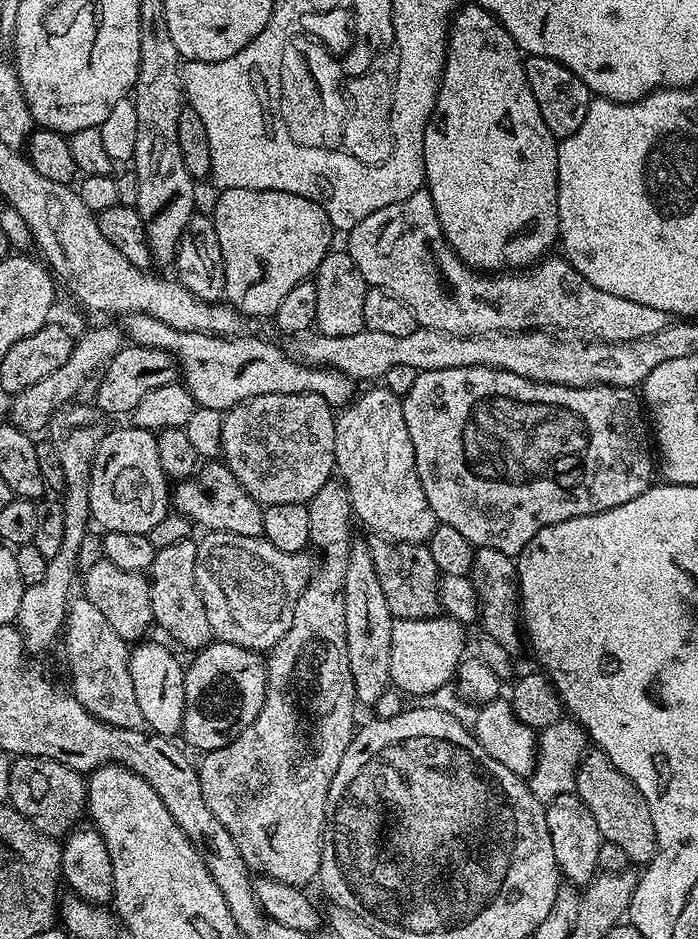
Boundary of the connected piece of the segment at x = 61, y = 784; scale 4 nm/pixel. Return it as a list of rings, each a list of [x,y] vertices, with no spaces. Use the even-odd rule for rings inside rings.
[[[17,756],[11,761],[7,803],[22,814],[42,834],[63,838],[85,819],[88,781],[62,762],[37,756]]]

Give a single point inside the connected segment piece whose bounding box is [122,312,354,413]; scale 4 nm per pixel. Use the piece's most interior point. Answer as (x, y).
(220, 371)

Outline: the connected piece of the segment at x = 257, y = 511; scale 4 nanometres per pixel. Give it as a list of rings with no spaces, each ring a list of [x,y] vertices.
[[[219,459],[201,463],[196,473],[179,481],[174,488],[174,508],[204,532],[229,532],[243,536],[264,535],[264,508],[242,490],[238,478]]]

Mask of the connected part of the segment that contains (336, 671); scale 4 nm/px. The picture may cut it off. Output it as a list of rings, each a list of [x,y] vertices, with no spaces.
[[[333,478],[314,494],[314,498],[307,503],[310,514],[310,544],[314,549],[320,551],[320,560],[315,565],[312,576],[308,579],[308,585],[302,590],[298,598],[298,606],[294,606],[294,622],[290,622],[290,630],[282,634],[282,638],[275,644],[266,656],[268,665],[268,681],[266,682],[266,698],[262,702],[262,710],[258,710],[258,718],[238,734],[226,746],[222,746],[213,752],[203,753],[198,760],[198,771],[200,774],[200,785],[202,786],[202,798],[206,798],[206,806],[210,806],[210,814],[230,830],[230,838],[234,838],[234,846],[242,854],[246,866],[253,873],[260,876],[269,876],[283,884],[295,884],[297,886],[308,886],[308,883],[315,881],[320,874],[320,859],[324,849],[324,819],[326,818],[326,798],[330,790],[330,782],[334,774],[338,774],[338,762],[342,762],[342,754],[346,754],[348,743],[354,735],[354,723],[352,719],[356,716],[358,705],[356,703],[356,691],[350,674],[350,658],[346,650],[346,610],[344,609],[344,583],[346,582],[346,562],[350,558],[350,550],[354,533],[354,513],[352,511],[352,499],[348,493],[348,485],[339,478]]]

